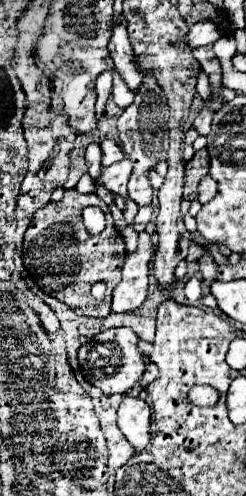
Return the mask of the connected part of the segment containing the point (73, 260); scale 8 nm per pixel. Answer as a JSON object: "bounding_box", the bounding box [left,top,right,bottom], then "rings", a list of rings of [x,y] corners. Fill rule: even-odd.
{"bounding_box":[23,201,125,318],"rings":[[[61,201],[50,202],[34,214],[31,226],[23,238],[23,266],[27,268],[27,274],[37,274],[31,278],[45,294],[65,302],[75,314],[105,318],[111,308],[111,292],[121,282],[121,268],[125,260],[123,236],[115,230],[110,211],[104,212],[107,216],[105,230],[99,236],[93,236],[87,234],[83,226],[79,202],[67,202],[67,206],[63,206]],[[95,282],[107,284],[107,294],[103,300],[95,300],[91,296],[91,286]]]}

